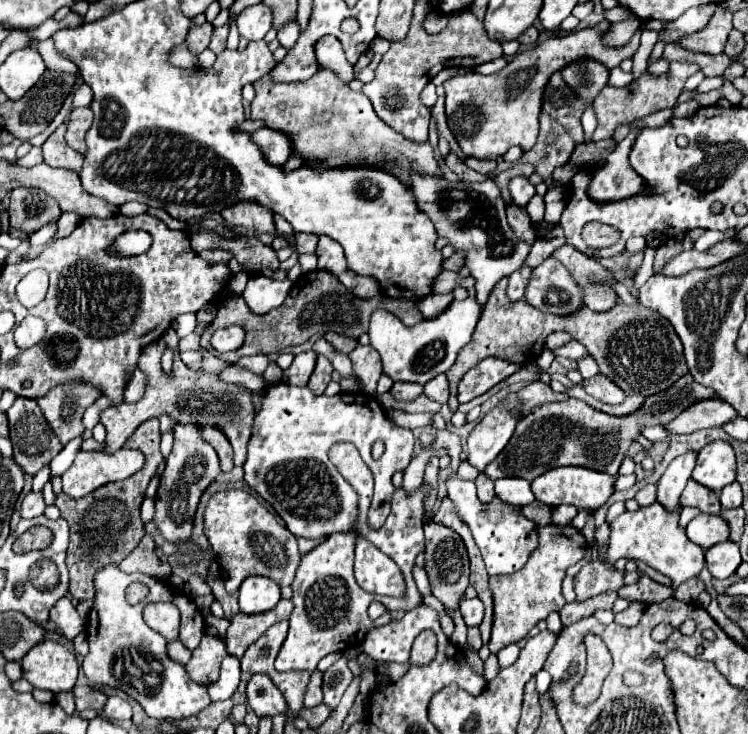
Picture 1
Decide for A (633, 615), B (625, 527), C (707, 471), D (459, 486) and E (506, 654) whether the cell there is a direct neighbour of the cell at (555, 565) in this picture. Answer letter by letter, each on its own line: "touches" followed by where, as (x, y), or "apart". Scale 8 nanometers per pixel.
A: apart
B: apart
C: apart
D: touches (526, 561)
E: touches (505, 646)

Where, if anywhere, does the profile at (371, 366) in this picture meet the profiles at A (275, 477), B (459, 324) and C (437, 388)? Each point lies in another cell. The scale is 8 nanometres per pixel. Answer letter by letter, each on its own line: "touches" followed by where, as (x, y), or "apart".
A: touches (367, 393)
B: touches (379, 355)
C: apart

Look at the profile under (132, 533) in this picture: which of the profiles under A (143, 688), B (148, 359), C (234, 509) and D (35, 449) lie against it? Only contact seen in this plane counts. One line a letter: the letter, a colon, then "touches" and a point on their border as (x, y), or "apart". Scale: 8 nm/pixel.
A: touches (94, 577)
B: touches (136, 428)
C: apart
D: apart

